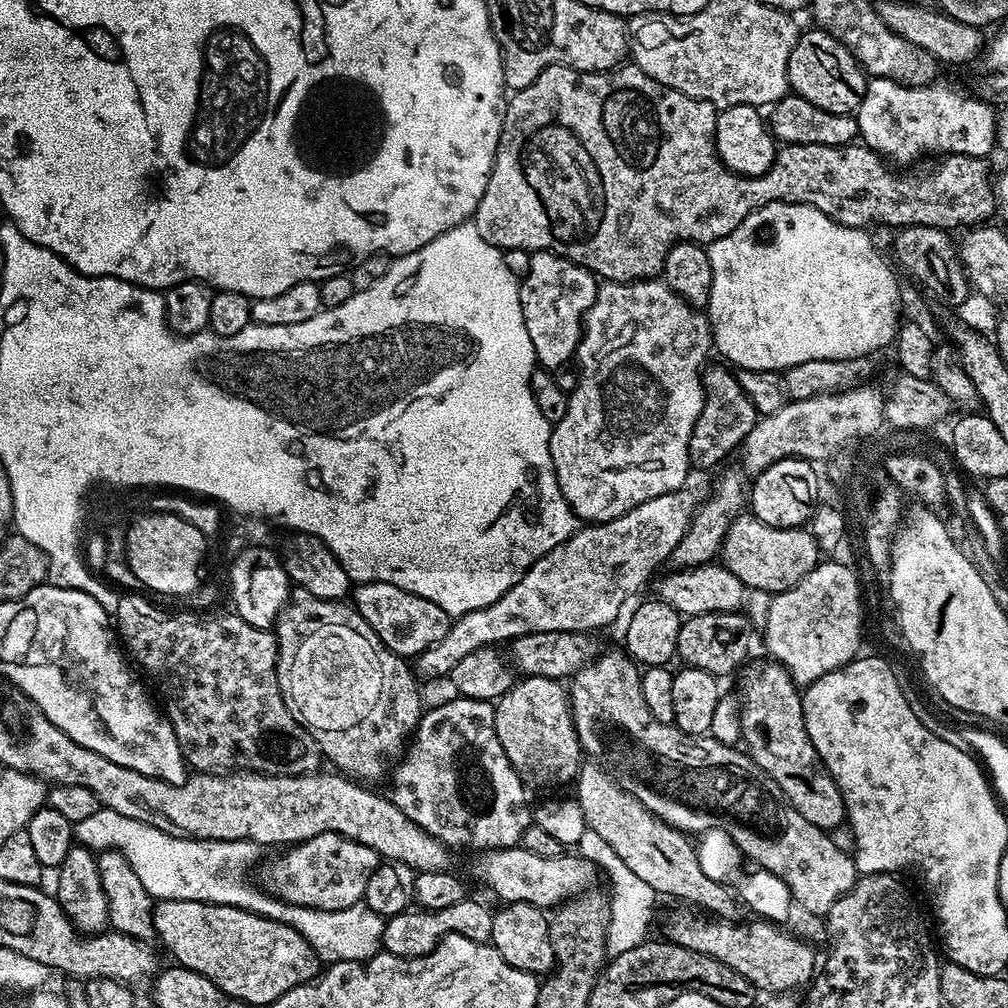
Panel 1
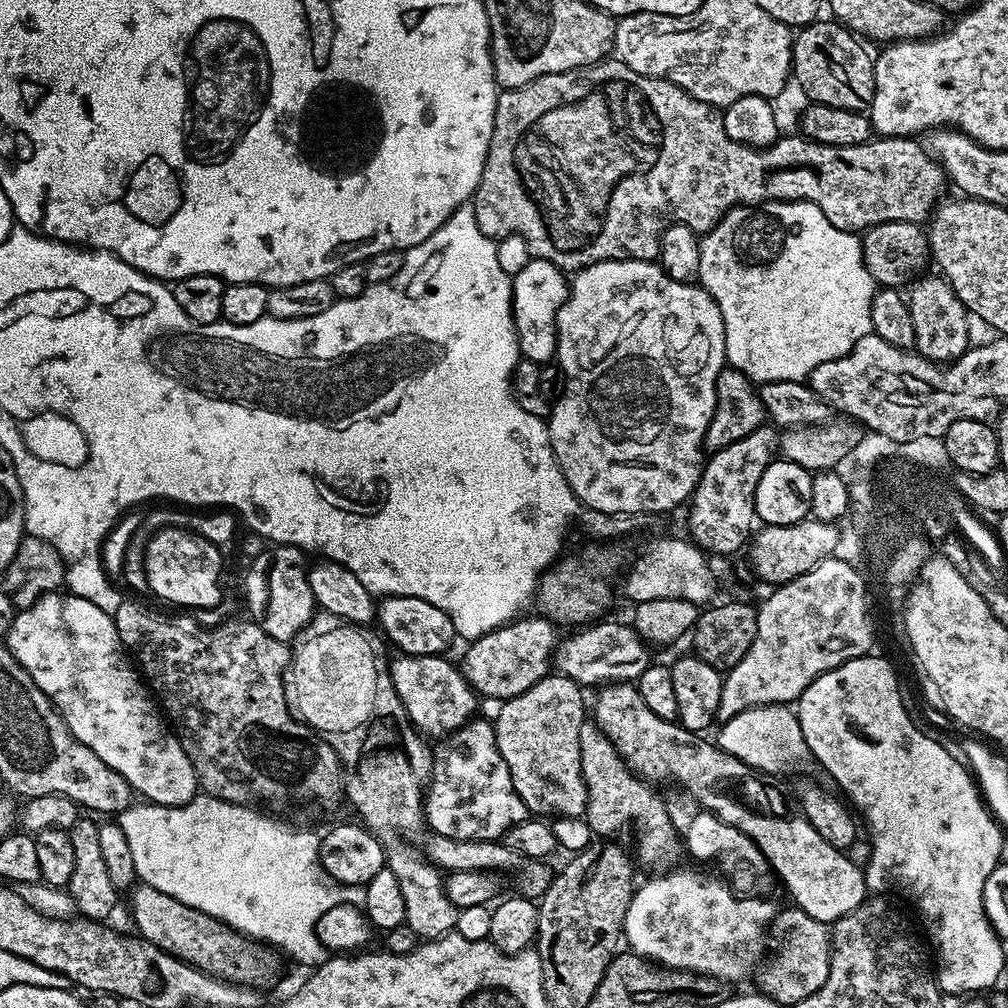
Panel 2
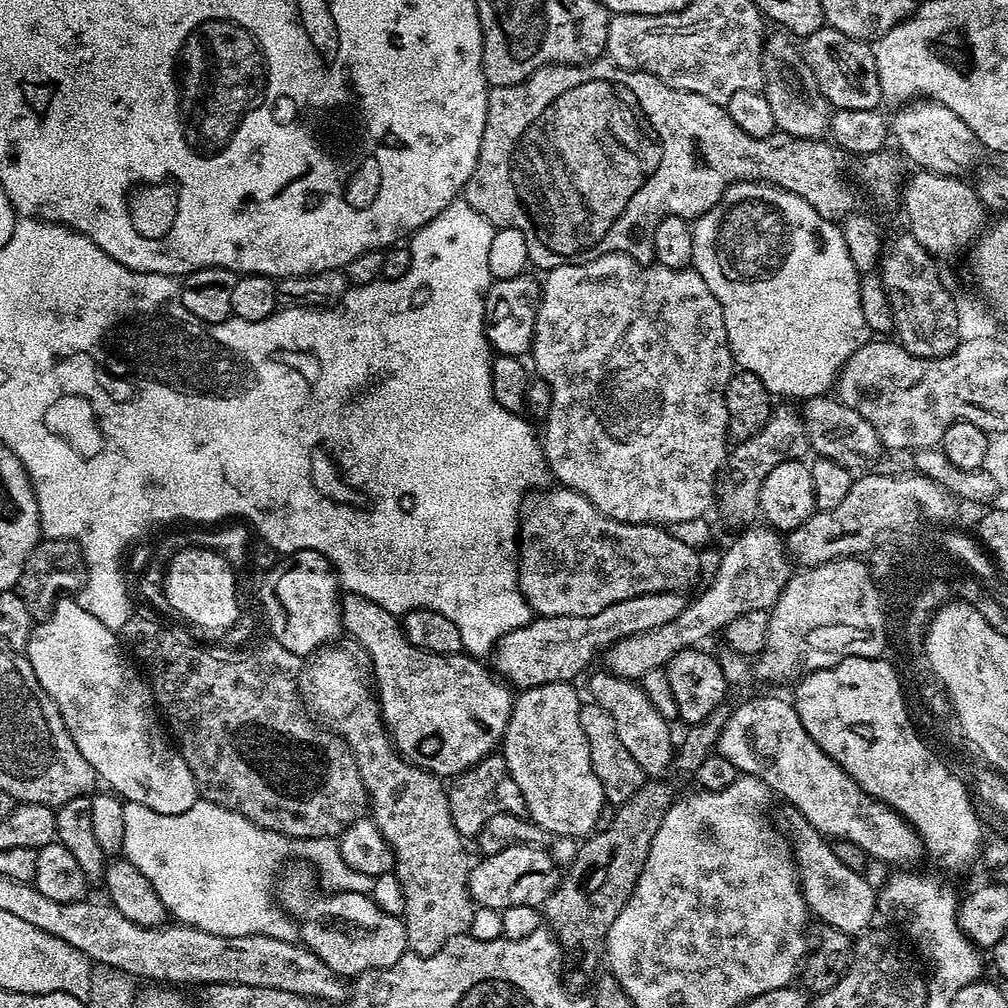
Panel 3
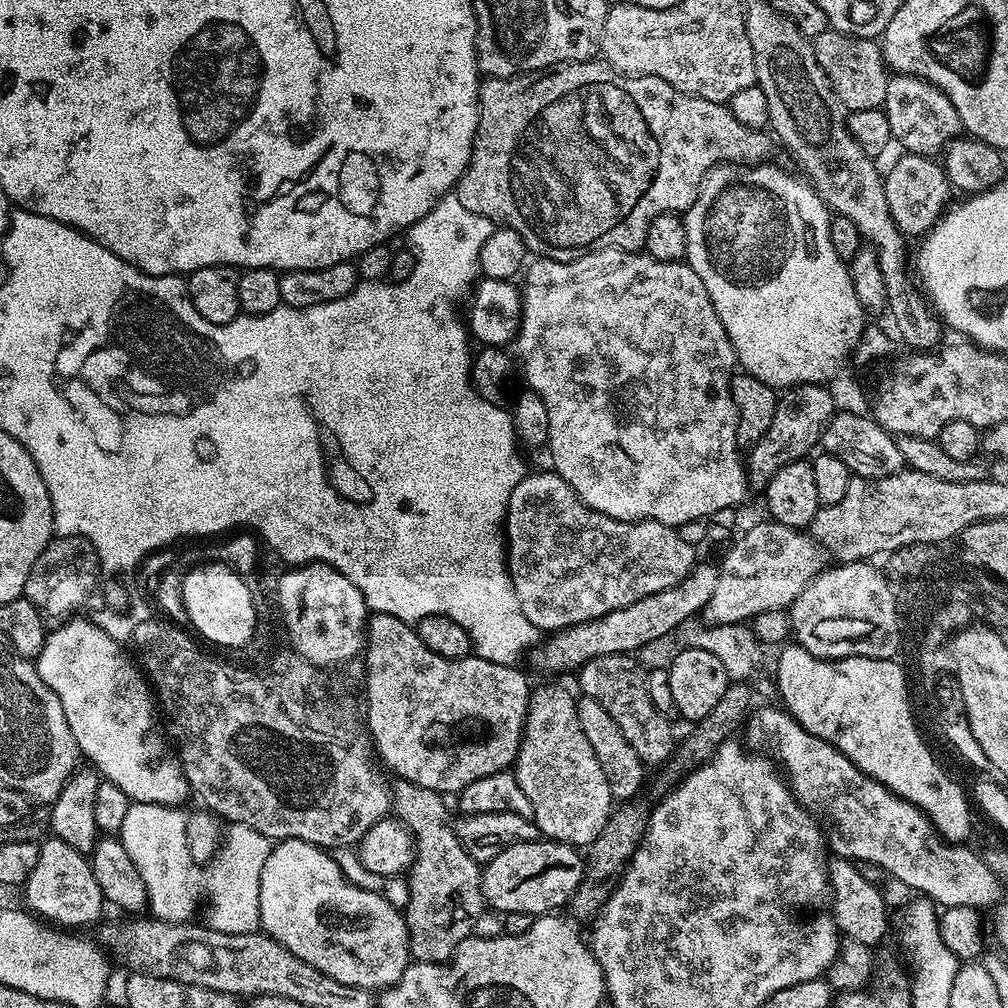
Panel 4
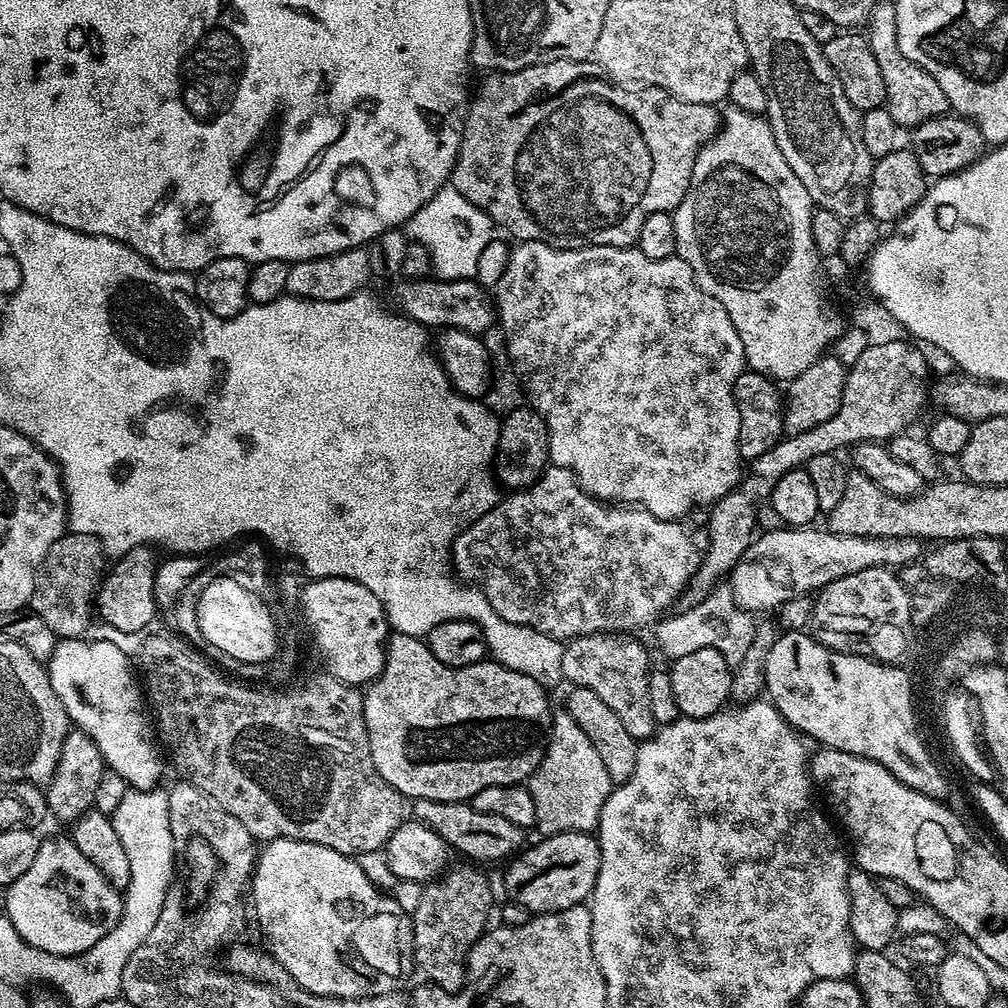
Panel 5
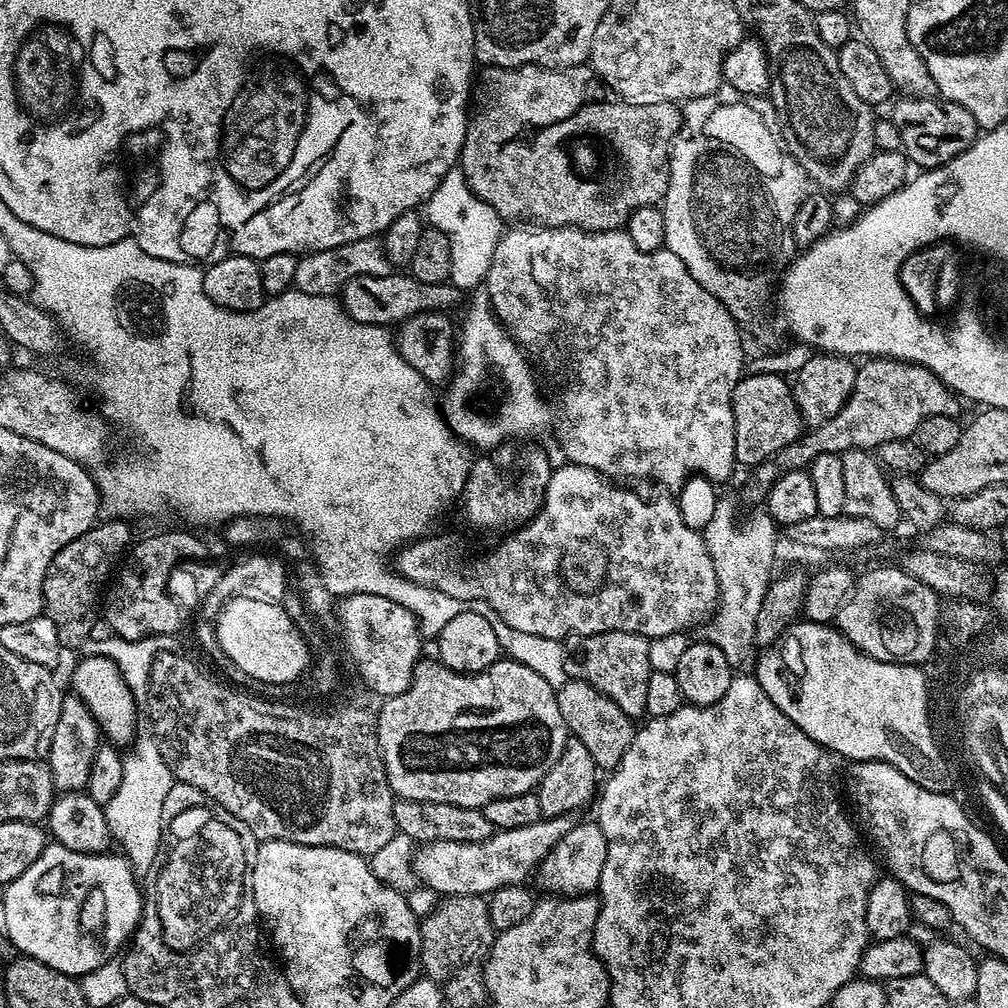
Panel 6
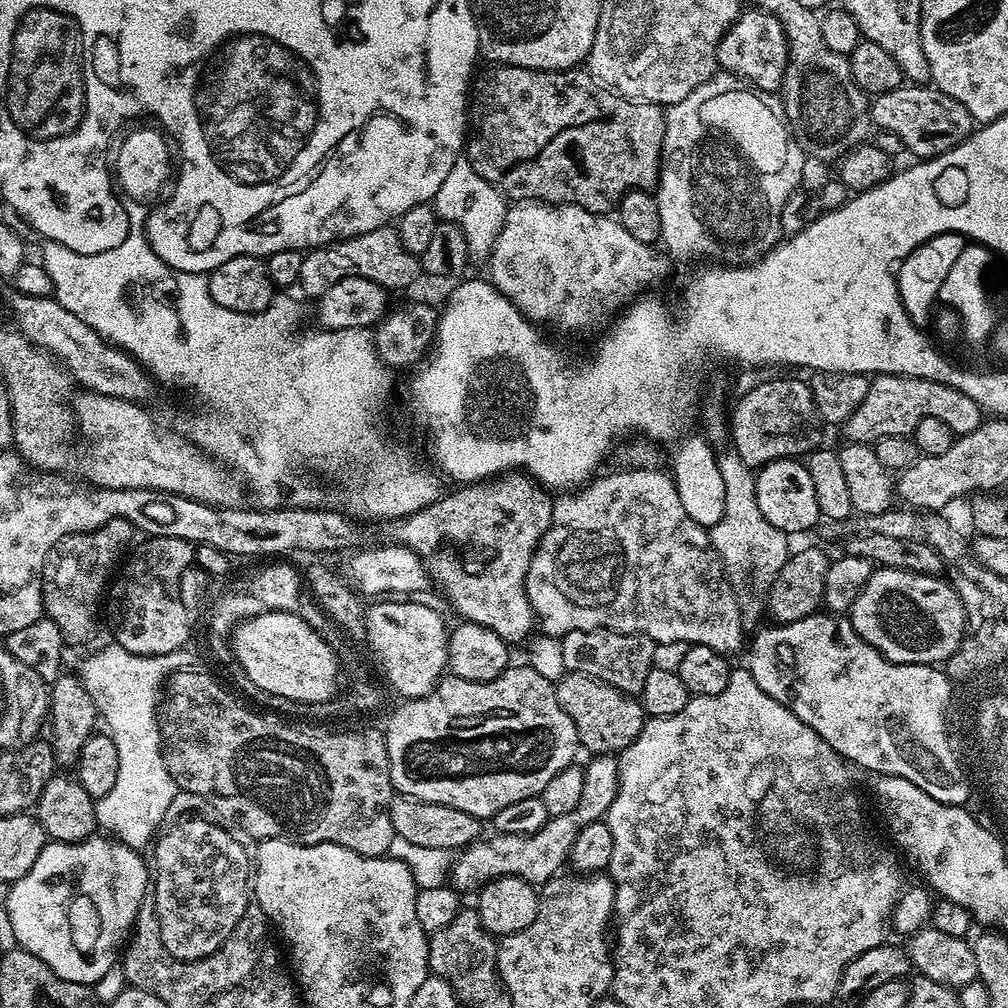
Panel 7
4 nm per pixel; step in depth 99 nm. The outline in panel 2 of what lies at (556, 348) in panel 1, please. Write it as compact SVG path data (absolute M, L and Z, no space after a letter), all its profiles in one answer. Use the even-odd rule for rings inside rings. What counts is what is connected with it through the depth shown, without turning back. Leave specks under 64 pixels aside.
M532 258L522 270L512 276L512 317L523 359L533 360L543 366L555 357L556 319L558 310L566 302L569 287L570 280L565 269L549 260Z

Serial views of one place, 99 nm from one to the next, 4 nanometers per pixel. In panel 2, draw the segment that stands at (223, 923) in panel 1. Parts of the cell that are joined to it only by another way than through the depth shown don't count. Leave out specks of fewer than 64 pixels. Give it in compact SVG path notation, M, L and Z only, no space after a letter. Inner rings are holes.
M140 882L131 889L132 920L139 939L158 946L161 952L168 952L191 964L193 968L226 980L230 984L245 984L247 988L265 990L280 976L282 956L277 949L258 940L252 940L226 927L222 922L202 914L166 894L164 889Z

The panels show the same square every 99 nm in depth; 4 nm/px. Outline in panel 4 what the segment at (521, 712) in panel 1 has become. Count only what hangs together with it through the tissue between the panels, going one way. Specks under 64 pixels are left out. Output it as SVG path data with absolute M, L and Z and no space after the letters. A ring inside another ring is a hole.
M560 686L533 689L514 775L530 801L532 819L541 835L584 848L596 840L611 819L614 801L590 740L582 733L576 701L575 695Z

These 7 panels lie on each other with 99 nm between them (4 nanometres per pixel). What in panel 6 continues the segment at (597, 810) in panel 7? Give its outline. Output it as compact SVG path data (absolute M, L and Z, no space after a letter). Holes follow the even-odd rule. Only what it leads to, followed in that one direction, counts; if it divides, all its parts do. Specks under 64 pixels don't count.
M571 815L542 818L514 830L493 831L489 840L482 842L430 842L415 849L412 861L416 879L430 886L430 890L446 896L487 897L494 890L511 884L524 884L533 879L541 862L570 834L574 823Z

